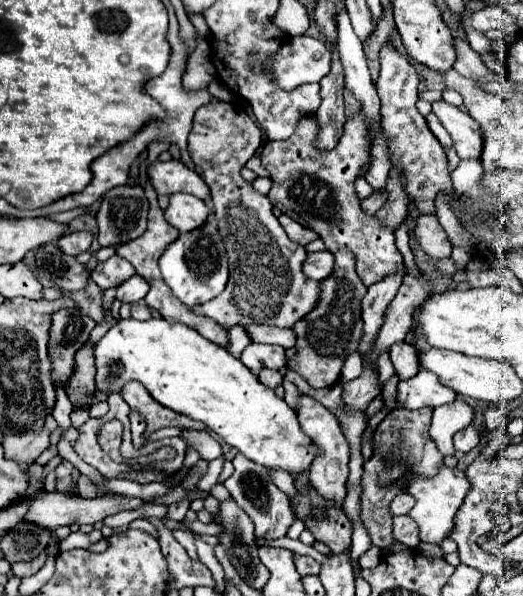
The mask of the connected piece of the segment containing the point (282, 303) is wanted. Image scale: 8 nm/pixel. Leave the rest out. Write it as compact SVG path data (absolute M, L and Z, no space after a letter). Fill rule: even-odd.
M213 99L211 103L203 105L193 119L193 129L189 133L189 155L197 167L203 169L203 179L211 189L213 197L213 213L217 217L227 217L229 223L229 235L225 239L231 277L221 295L215 299L199 305L193 309L197 315L207 315L215 319L219 325L251 325L251 323L263 323L263 325L275 325L275 327L293 327L295 321L303 319L311 307L315 307L315 299L319 299L319 283L303 275L303 259L307 257L307 251L303 245L291 241L283 227L279 225L277 217L273 215L273 205L267 199L267 195L261 195L253 189L249 181L241 177L241 169L245 163L255 155L257 147L261 143L261 133L257 125L251 121L251 117L245 113L243 107L223 103Z

